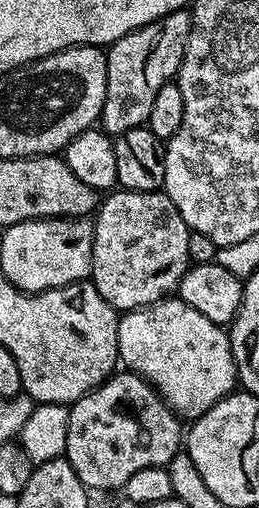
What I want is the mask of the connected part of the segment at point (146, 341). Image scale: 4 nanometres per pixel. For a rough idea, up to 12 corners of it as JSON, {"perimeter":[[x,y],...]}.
{"perimeter":[[180,299],[118,319],[118,355],[182,419],[238,385],[229,332]]}

